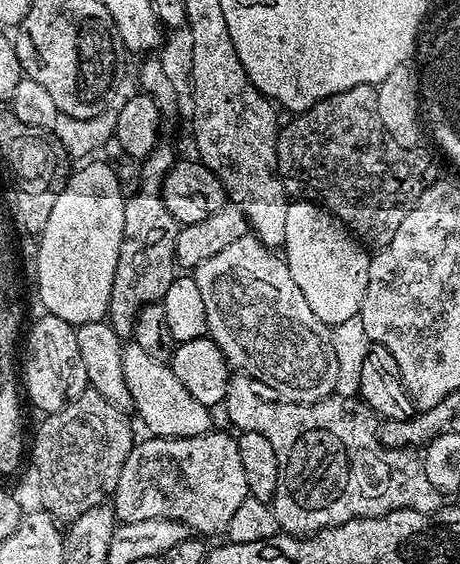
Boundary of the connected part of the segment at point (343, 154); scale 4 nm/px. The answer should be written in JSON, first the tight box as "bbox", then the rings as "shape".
{"bbox":[277,85,434,247],"shape":[[[371,85],[339,91],[289,120],[293,121],[284,122],[277,135],[277,168],[285,192],[297,199],[320,203],[366,246],[388,247],[399,227],[403,227],[403,219],[407,219],[430,186],[434,176],[432,159],[420,153],[420,148],[400,145],[391,136],[381,114],[380,95]]]}

